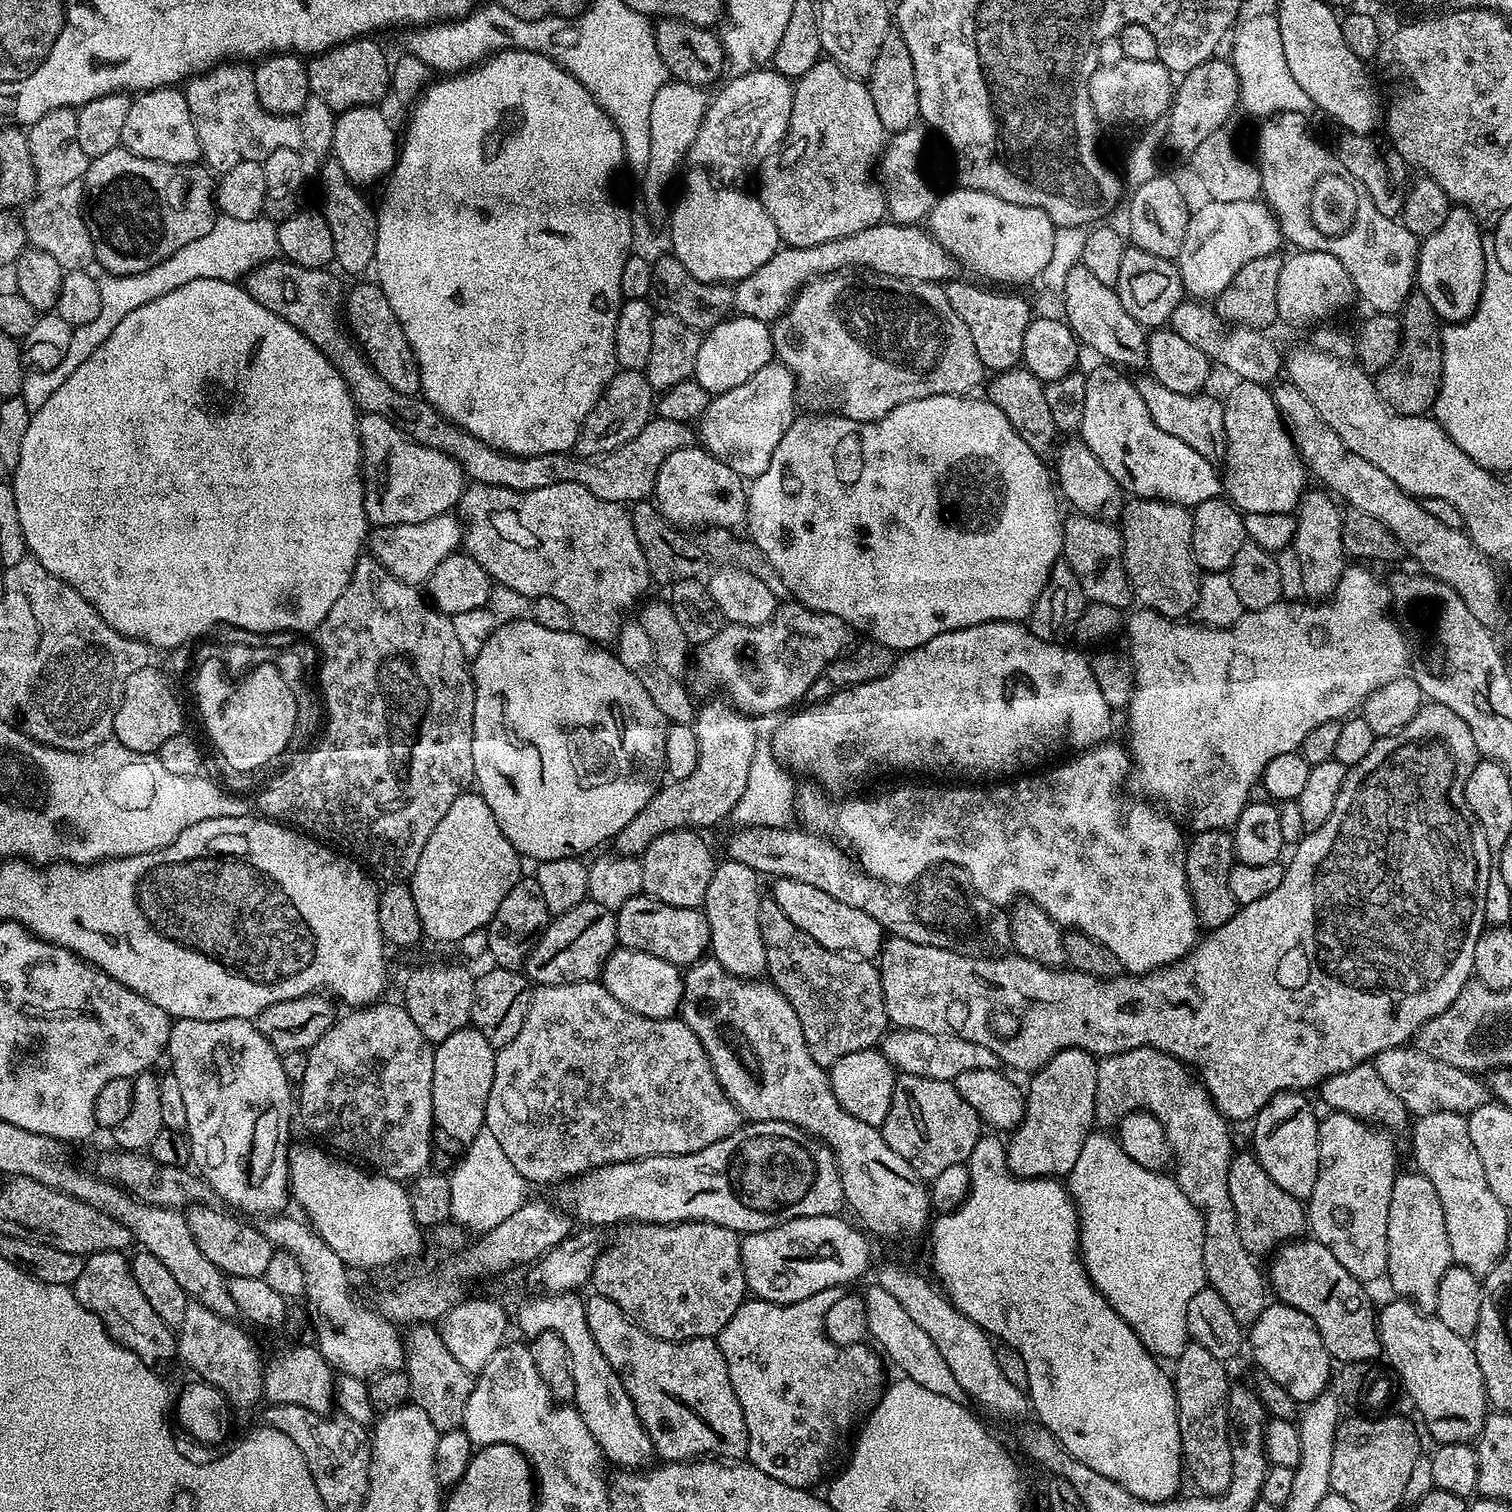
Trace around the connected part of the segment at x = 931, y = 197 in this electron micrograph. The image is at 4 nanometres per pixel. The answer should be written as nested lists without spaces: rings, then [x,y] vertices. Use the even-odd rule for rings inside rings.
[[[913,126],[895,133],[887,141],[882,159],[878,164],[878,172],[882,177],[886,212],[897,224],[919,225],[931,212],[938,199],[938,192],[928,185],[928,176],[924,173],[923,131],[925,132],[923,127]]]

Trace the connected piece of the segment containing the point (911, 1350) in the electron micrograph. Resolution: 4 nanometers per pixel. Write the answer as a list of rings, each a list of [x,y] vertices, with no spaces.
[[[872,1286],[872,1289],[866,1292],[866,1303],[868,1336],[880,1343],[879,1351],[884,1354],[892,1352],[893,1362],[904,1364],[903,1375],[907,1379],[918,1382],[918,1386],[932,1391],[933,1394],[942,1394],[942,1398],[950,1398],[954,1402],[964,1404],[966,1397],[962,1386],[958,1386],[954,1374],[950,1374],[950,1366],[946,1366],[946,1361],[943,1360],[938,1346],[934,1346],[934,1341],[910,1319],[910,1314],[906,1314],[898,1298],[894,1298],[887,1290],[882,1290],[879,1286]]]

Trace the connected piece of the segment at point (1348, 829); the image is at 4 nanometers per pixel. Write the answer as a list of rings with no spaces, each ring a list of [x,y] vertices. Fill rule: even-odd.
[[[1435,702],[1425,703],[1403,730],[1391,736],[1379,737],[1370,754],[1345,771],[1342,790],[1334,802],[1330,818],[1326,818],[1322,827],[1311,829],[1295,845],[1296,853],[1292,861],[1287,861],[1284,877],[1282,882],[1278,882],[1278,887],[1270,890],[1266,898],[1258,898],[1258,902],[1237,907],[1228,922],[1211,929],[1207,933],[1209,936],[1205,935],[1181,960],[1157,968],[1155,972],[1121,974],[1113,976],[1111,980],[1099,980],[1097,976],[1085,972],[1047,968],[1015,954],[1004,956],[1001,960],[975,960],[968,956],[972,954],[922,946],[897,936],[885,939],[880,949],[878,967],[888,1019],[896,1028],[951,1032],[958,1038],[978,1042],[994,1050],[1001,1065],[1005,1069],[1013,1068],[1008,1069],[1013,1073],[1035,1074],[1039,1068],[1046,1066],[1046,1062],[1050,1062],[1050,1058],[1054,1058],[1054,1054],[1067,1048],[1081,1048],[1083,1052],[1091,1052],[1097,1058],[1129,1052],[1135,1048],[1153,1048],[1170,1054],[1185,1066],[1191,1066],[1225,1120],[1255,1121],[1262,1106],[1266,1106],[1266,1102],[1279,1092],[1315,1089],[1321,1081],[1332,1075],[1369,1063],[1382,1050],[1407,1045],[1421,1026],[1445,1012],[1450,1002],[1454,1002],[1454,998],[1458,998],[1460,991],[1473,979],[1474,946],[1478,946],[1480,933],[1486,927],[1486,886],[1494,866],[1494,857],[1486,846],[1486,834],[1482,834],[1482,826],[1478,826],[1464,797],[1466,778],[1470,778],[1470,770],[1474,770],[1477,759],[1470,726],[1466,726],[1466,722],[1462,722],[1454,710]]]

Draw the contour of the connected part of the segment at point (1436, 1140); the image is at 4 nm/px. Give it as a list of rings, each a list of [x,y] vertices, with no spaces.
[[[1435,1112],[1434,1114],[1426,1114],[1419,1117],[1415,1123],[1416,1125],[1412,1128],[1412,1152],[1416,1155],[1415,1167],[1430,1181],[1434,1186],[1434,1190],[1438,1190],[1438,1202],[1442,1202],[1442,1214],[1446,1218],[1446,1238],[1450,1238],[1450,1250],[1452,1251],[1453,1261],[1459,1267],[1471,1272],[1486,1274],[1498,1263],[1500,1255],[1506,1251],[1506,1234],[1510,1231],[1510,1224],[1508,1224],[1509,1209],[1502,1202],[1498,1202],[1498,1198],[1494,1198],[1494,1190],[1490,1190],[1490,1186],[1486,1182],[1486,1170],[1482,1170],[1482,1162],[1478,1158],[1478,1150],[1474,1150],[1474,1142],[1470,1142],[1470,1130],[1468,1129],[1467,1119],[1453,1112]]]

